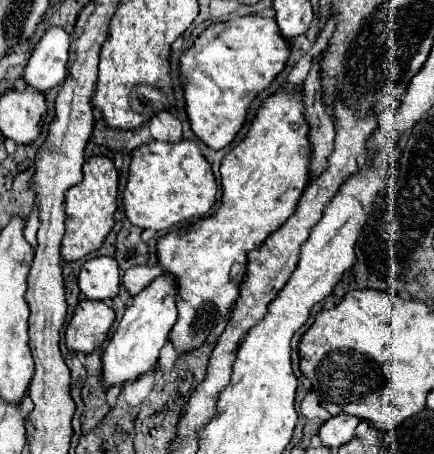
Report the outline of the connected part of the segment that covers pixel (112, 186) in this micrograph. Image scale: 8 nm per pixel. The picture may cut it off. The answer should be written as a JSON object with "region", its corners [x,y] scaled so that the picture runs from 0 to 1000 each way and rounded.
{"region":[[[210,344],[191,366],[191,396],[187,405],[168,410],[150,427],[150,520],[141,542],[145,573],[182,573],[205,555],[233,546],[237,529],[247,524],[251,507],[260,502],[265,485],[260,471],[270,463],[270,419],[274,419],[274,383],[265,361],[247,344]]]}

